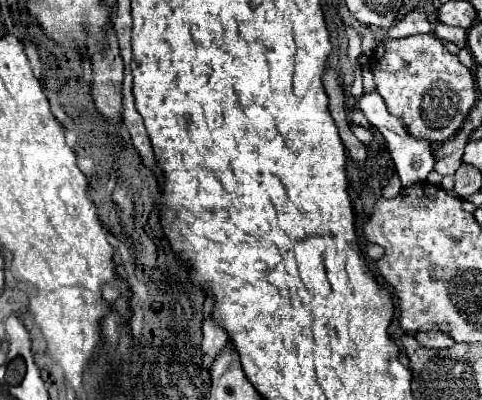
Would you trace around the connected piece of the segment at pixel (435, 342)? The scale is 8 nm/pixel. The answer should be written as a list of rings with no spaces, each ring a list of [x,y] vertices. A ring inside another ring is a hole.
[[[430,329],[430,331],[422,331],[416,333],[418,343],[424,343],[424,347],[434,347],[434,349],[446,349],[450,345],[454,345],[452,335],[442,333],[440,329]]]

